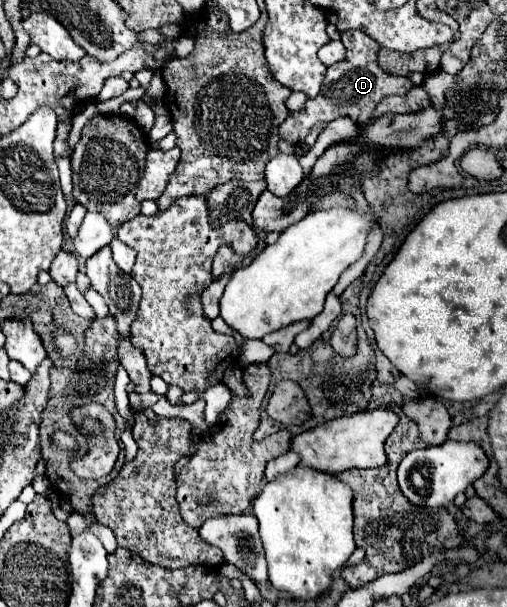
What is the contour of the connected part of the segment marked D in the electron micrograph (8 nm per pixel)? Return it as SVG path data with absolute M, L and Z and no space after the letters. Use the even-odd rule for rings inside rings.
M345 31L343 33L343 45L347 49L347 55L341 63L335 63L331 67L327 67L321 91L315 99L307 99L303 113L289 113L289 117L279 125L279 139L287 141L287 143L301 143L307 133L311 131L311 127L315 123L329 123L337 117L351 117L355 123L363 125L369 121L373 109L377 107L377 103L385 97L385 95L404 96L409 91L409 87L413 87L406 77L395 77L385 73L379 63L377 63L377 53L379 53L379 45L365 33L359 31Z

